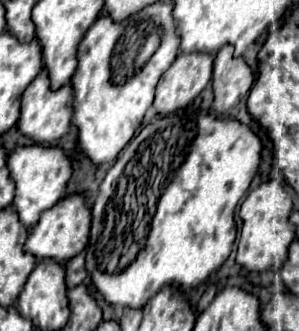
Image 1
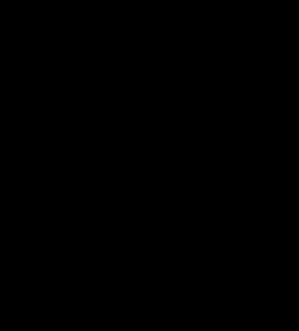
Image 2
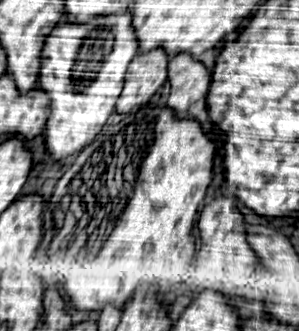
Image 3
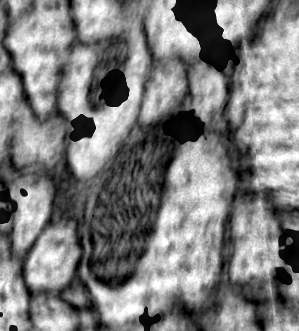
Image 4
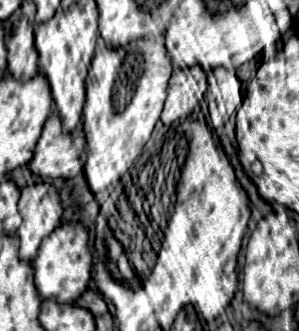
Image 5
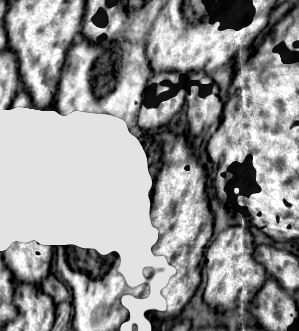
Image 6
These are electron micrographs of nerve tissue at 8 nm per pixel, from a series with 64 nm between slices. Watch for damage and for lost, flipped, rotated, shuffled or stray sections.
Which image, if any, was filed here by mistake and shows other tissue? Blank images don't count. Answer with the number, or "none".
none

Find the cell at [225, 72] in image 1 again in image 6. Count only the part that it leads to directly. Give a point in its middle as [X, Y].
[204, 106]

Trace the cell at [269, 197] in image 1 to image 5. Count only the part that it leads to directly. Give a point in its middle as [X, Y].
[276, 278]

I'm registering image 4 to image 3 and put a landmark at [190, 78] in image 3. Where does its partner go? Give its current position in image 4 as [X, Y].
[208, 82]

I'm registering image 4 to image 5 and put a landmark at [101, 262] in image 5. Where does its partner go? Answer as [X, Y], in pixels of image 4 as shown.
[87, 259]

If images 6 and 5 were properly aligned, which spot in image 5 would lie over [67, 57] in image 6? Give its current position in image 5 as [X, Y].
[94, 79]

